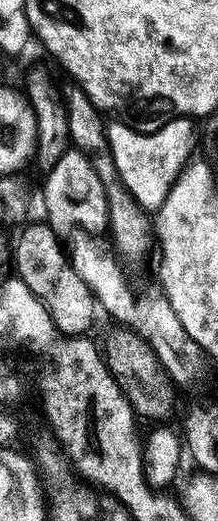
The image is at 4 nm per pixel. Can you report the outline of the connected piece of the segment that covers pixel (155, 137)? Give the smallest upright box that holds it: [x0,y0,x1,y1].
[106,116,195,212]

